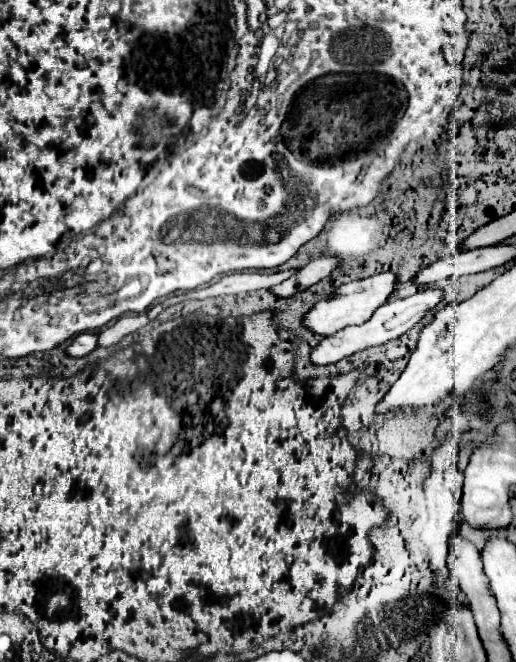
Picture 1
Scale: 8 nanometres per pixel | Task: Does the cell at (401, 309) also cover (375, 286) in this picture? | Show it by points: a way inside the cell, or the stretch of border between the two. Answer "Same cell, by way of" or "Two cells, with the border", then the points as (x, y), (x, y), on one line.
Two cells, with the border (323, 337), (335, 334), (335, 332), (347, 326), (367, 322), (377, 308), (390, 303), (393, 298)

